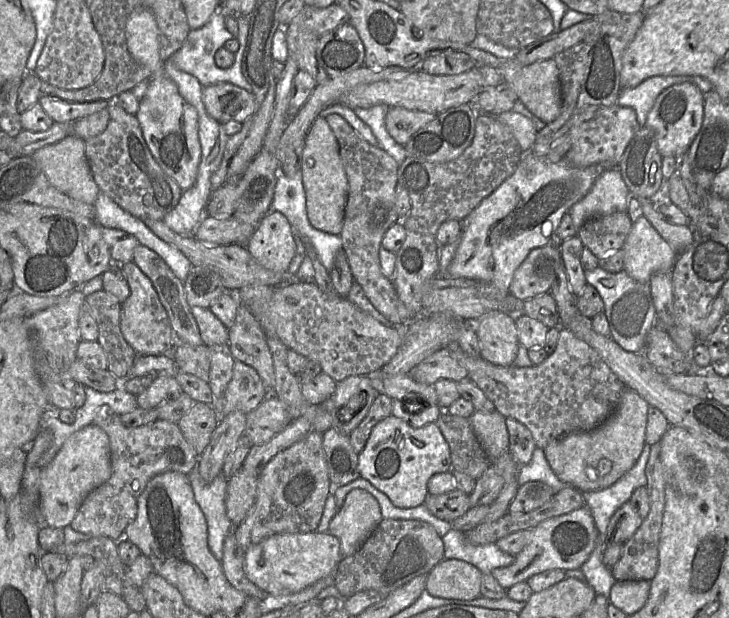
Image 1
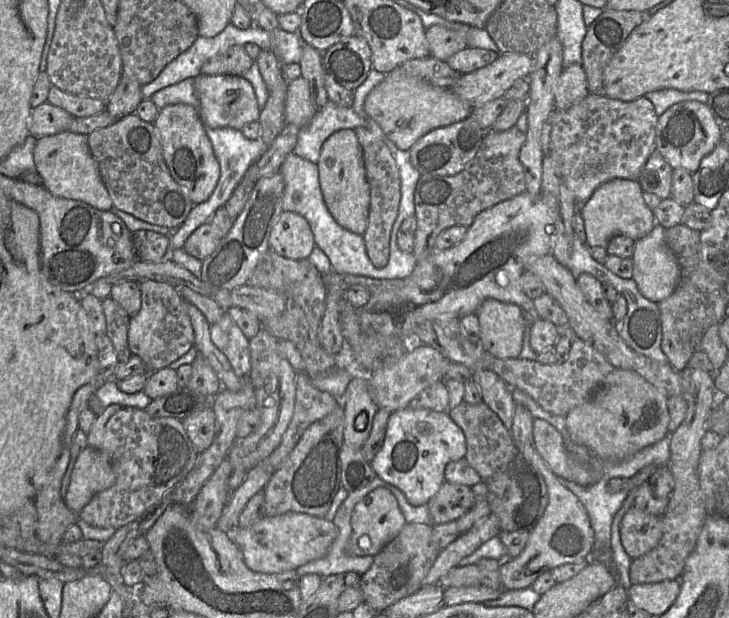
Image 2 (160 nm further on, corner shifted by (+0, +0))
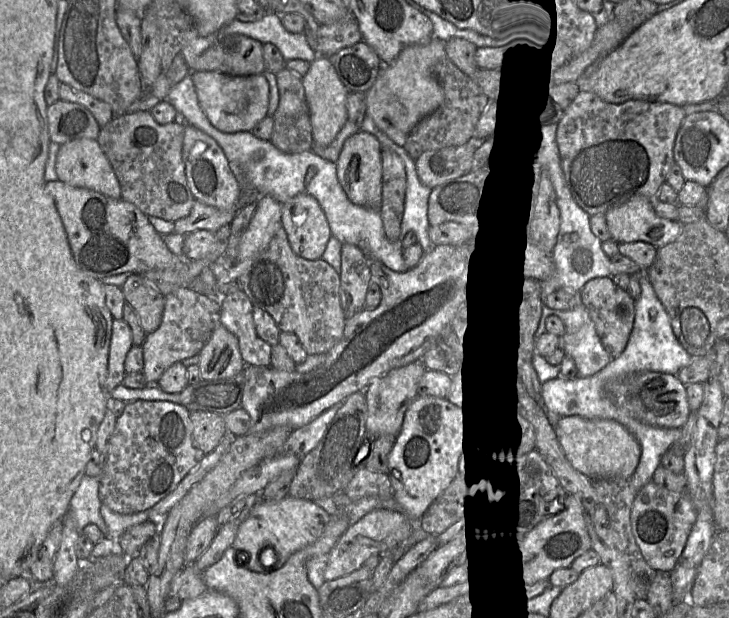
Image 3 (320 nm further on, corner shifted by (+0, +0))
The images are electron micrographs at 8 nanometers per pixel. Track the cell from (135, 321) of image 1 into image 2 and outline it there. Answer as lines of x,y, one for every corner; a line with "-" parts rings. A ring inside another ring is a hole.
142,280
139,282
139,287
141,291
141,308
136,315
130,317
129,327
128,327
128,345
131,351
131,354
136,355
141,358
141,360
145,363
149,372
154,372
160,370
165,367
169,367
169,365
188,353
190,350
194,348
194,331
193,327
187,313
188,305
190,304
179,294
179,292
170,284
164,282
158,282
154,280

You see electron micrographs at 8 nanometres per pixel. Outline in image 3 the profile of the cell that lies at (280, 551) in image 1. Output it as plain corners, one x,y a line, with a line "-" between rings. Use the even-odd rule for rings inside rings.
286,496
279,501
266,501
261,497
252,506
251,511
241,523
233,547
245,552
244,559
247,569
258,573
271,573
261,569
259,559
262,551
273,547
279,555
272,572
282,568
288,559
297,551
314,543
324,532
331,515
316,502

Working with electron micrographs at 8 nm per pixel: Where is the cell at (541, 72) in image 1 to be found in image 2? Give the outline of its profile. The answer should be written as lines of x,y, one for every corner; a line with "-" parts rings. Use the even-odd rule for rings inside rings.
573,64
563,71
555,89
555,110
566,110
590,95
585,71

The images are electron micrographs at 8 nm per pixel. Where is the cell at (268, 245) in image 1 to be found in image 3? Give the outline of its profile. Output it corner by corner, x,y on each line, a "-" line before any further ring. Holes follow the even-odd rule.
301,193
282,204
281,225
296,255
311,261
322,258
332,234
315,197

